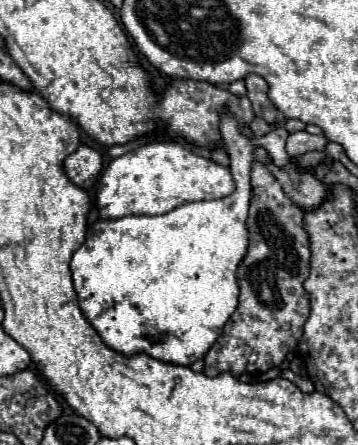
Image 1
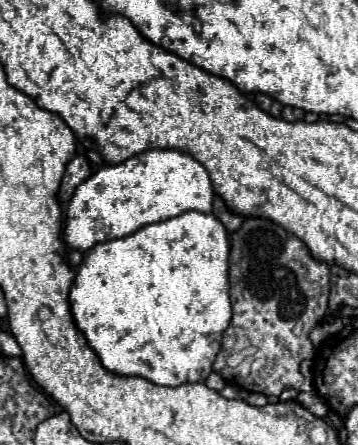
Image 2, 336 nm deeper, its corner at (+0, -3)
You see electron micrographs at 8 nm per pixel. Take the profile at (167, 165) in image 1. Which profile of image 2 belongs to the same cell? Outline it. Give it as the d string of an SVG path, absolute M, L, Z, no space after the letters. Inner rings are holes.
M149 149L123 163L105 165L77 187L65 223L65 241L79 251L95 243L127 237L139 227L177 217L185 211L209 213L213 185L201 163L177 149Z

